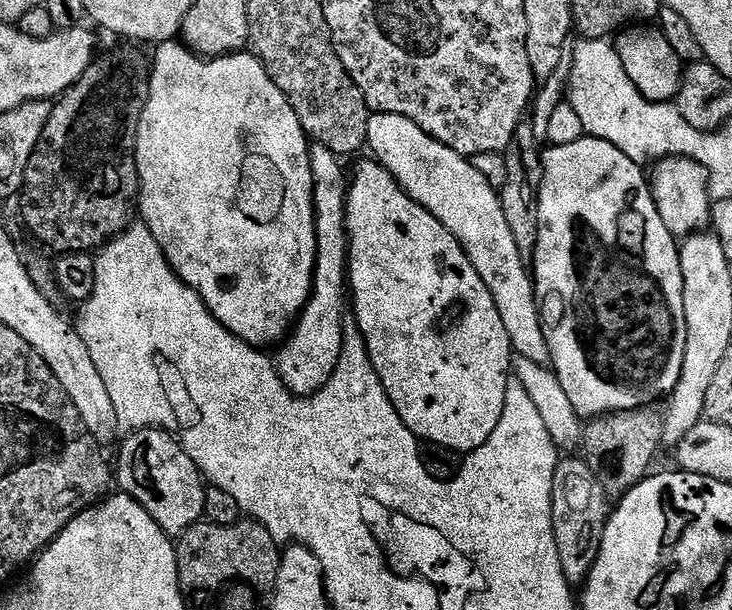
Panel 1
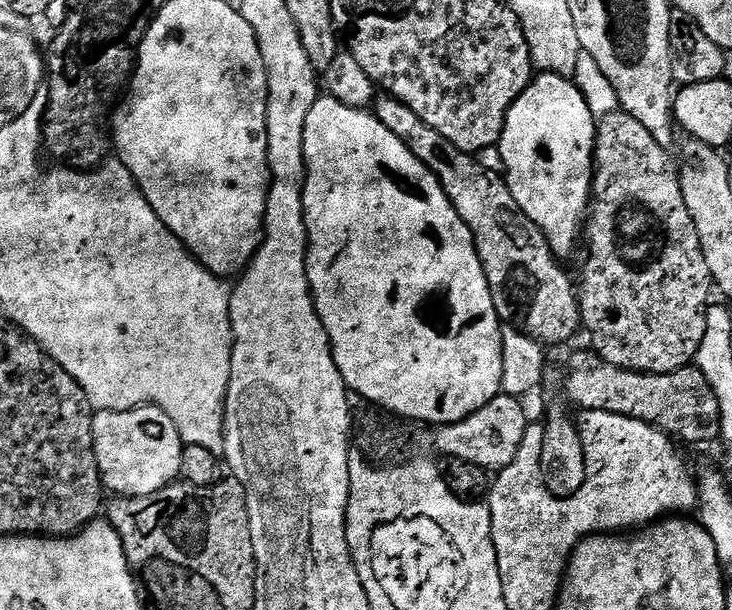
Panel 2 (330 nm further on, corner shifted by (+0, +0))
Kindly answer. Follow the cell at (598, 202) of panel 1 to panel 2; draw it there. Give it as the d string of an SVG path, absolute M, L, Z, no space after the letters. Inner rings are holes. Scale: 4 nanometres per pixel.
M541 72L529 84L527 90L521 94L519 99L514 102L514 106L508 111L508 117L504 123L504 132L500 135L499 149L504 159L506 169L506 179L510 190L514 194L514 202L518 202L518 206L526 214L526 218L530 218L530 222L534 222L534 226L538 226L541 234L548 239L548 244L552 247L552 253L557 258L565 258L576 248L576 243L581 243L582 233L586 228L586 221L590 211L590 205L594 199L592 194L592 185L594 183L594 161L596 158L596 129L598 127L597 117L592 115L590 106L586 102L586 98L580 93L579 88L569 77L560 76L554 72Z

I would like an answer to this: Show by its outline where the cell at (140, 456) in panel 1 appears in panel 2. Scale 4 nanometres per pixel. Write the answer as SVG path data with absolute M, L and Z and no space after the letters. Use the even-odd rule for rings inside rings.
M145 406L131 408L125 412L97 411L92 418L92 449L98 462L100 479L103 487L117 492L120 498L145 496L162 490L167 484L173 483L181 475L183 466L183 450L185 443L180 439L178 426L161 408Z

